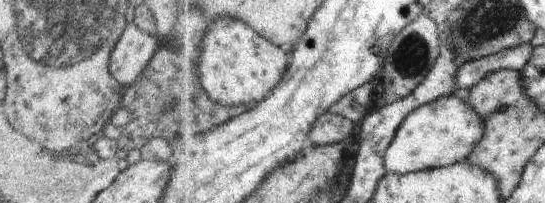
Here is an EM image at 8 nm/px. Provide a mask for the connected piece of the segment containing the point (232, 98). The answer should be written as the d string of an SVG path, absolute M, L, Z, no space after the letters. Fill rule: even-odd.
M223 17L213 21L203 41L200 76L207 95L227 107L256 105L265 101L282 84L290 68L289 57L280 45L263 37L245 21Z

